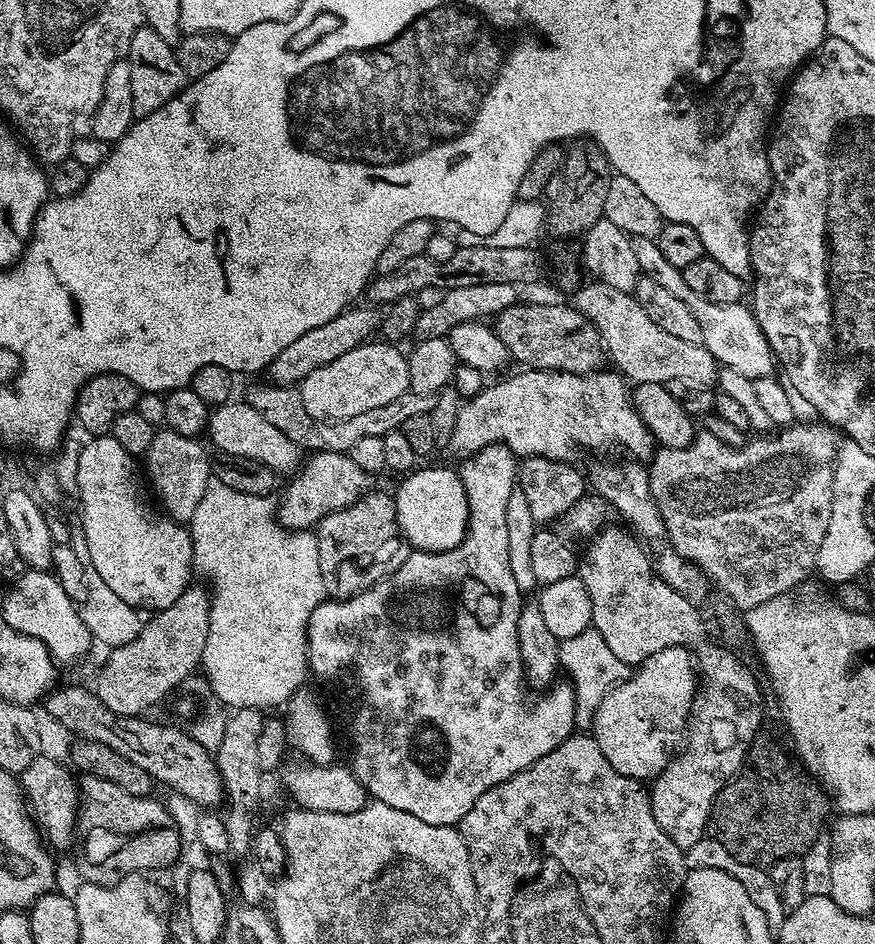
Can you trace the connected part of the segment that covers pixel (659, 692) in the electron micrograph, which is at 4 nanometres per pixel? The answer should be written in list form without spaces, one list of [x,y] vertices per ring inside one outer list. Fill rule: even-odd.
[[[684,646],[658,650],[658,654],[642,661],[628,679],[611,688],[597,706],[590,735],[598,742],[598,750],[606,754],[606,762],[610,762],[610,766],[614,766],[618,774],[626,774],[626,778],[641,782],[651,782],[662,774],[662,770],[666,770],[674,753],[681,747],[698,687],[698,668],[693,653],[691,656],[688,650]]]

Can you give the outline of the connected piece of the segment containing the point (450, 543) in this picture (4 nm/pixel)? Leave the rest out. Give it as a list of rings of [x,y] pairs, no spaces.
[[[417,467],[407,473],[404,480],[394,491],[396,502],[396,521],[400,534],[417,552],[445,552],[454,550],[464,540],[468,529],[468,503],[466,502],[466,486],[462,486],[459,471],[453,468],[423,468]]]

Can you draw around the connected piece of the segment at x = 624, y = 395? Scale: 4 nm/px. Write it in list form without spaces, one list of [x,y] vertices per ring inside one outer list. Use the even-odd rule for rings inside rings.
[[[528,368],[520,370],[517,376],[512,376],[509,380],[500,380],[497,384],[489,383],[476,396],[465,399],[461,403],[458,410],[458,422],[454,422],[454,434],[448,439],[447,447],[453,448],[460,455],[460,458],[473,456],[478,450],[482,450],[491,444],[502,444],[505,448],[509,448],[511,452],[518,458],[527,458],[530,456],[541,456],[542,458],[550,458],[551,460],[575,461],[576,455],[579,454],[580,448],[612,448],[617,444],[620,448],[628,451],[629,457],[635,458],[637,461],[644,462],[653,455],[654,449],[657,447],[656,439],[650,434],[650,430],[646,426],[646,422],[642,422],[642,418],[638,414],[638,410],[632,405],[632,394],[630,391],[629,381],[625,380],[619,372],[615,370],[597,370],[589,372],[587,376],[582,374],[570,374],[569,372],[551,372],[550,370],[542,370],[541,368]]]

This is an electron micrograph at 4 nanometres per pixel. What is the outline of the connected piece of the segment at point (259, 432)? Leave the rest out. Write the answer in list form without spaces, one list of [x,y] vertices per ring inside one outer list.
[[[229,402],[211,409],[206,429],[206,436],[212,439],[211,447],[213,449],[216,447],[217,453],[226,456],[262,462],[277,474],[295,473],[302,463],[302,449],[294,442],[290,442],[290,438],[286,438],[282,430],[277,430],[270,422],[266,422],[266,418],[262,418],[262,414],[254,410],[254,406],[250,406],[247,402],[236,403]]]

